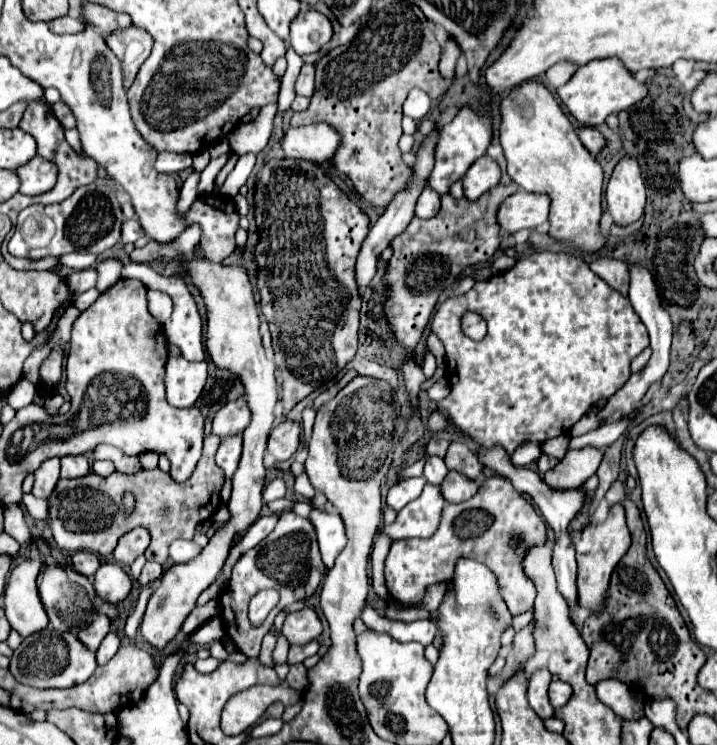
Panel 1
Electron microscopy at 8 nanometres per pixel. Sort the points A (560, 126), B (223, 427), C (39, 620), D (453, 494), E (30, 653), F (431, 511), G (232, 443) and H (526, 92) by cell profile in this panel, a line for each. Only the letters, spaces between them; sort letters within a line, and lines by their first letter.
A H
B
C
D
E
F
G

